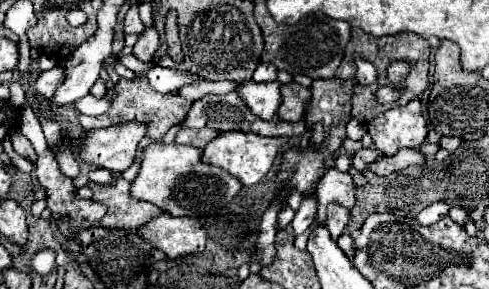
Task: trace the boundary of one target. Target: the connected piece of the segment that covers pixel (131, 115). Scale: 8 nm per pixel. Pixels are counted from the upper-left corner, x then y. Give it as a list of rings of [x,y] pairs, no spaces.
[[[139,74],[135,80],[125,80],[121,78],[113,90],[115,94],[115,100],[111,104],[111,108],[107,110],[107,114],[101,114],[101,116],[79,116],[79,122],[83,128],[87,130],[93,130],[93,128],[109,128],[109,126],[117,126],[117,124],[123,124],[123,122],[133,122],[133,120],[139,120],[139,122],[145,122],[149,126],[149,132],[147,136],[153,138],[153,140],[161,140],[171,126],[177,126],[185,120],[187,112],[191,110],[191,104],[189,100],[181,98],[179,92],[171,92],[171,94],[161,94],[157,90],[151,88],[147,76]]]

